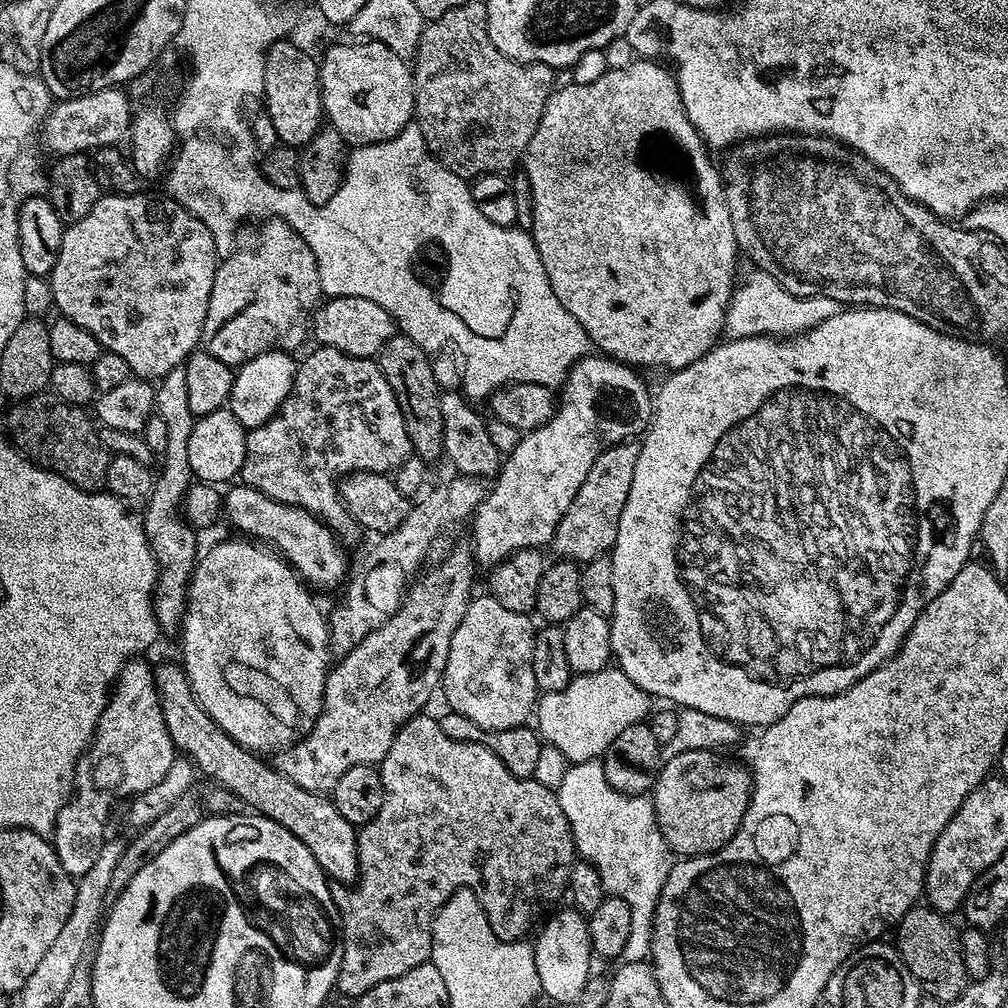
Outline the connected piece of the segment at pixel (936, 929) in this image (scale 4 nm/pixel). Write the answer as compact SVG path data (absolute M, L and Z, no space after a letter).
M931 906L911 908L895 925L894 947L899 952L906 970L929 997L947 1002L958 998L968 989L970 977L962 958L960 932L951 924L949 917Z

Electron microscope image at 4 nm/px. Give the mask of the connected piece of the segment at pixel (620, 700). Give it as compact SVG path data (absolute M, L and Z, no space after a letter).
M609 666L601 671L575 675L561 691L543 693L537 701L536 726L541 737L568 759L569 763L584 763L603 757L610 743L622 731L634 724L645 721L652 710L652 698L648 692L636 686L618 666Z

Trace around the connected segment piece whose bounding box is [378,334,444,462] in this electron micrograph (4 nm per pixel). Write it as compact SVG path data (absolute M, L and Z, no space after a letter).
M394 334L380 347L378 363L386 382L390 382L390 390L394 390L394 398L398 398L413 453L425 462L441 459L444 456L440 405L442 389L436 384L429 353L424 352L422 346L418 346L418 342L409 336Z

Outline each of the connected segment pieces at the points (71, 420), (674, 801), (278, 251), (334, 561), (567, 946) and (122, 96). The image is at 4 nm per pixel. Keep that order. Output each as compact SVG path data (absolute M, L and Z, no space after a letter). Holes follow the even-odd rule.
M45 390L17 400L11 407L6 435L20 455L40 468L58 473L84 492L98 492L105 487L110 453L99 440L93 417L89 413L88 417L81 405L62 402L62 398Z
M698 749L671 754L661 763L650 799L664 840L677 857L704 856L726 846L746 814L752 797L752 773L724 756L716 750Z
M275 218L257 223L253 228L256 229L252 232L252 248L237 247L229 256L223 257L217 263L216 273L214 274L214 286L210 290L210 306L206 306L206 322L204 323L204 334L202 337L203 351L214 354L214 358L218 358L218 362L226 362L233 366L245 364L247 360L252 359L254 356L260 356L263 352L283 350L289 354L295 353L295 348L302 347L304 339L309 339L309 320L322 300L318 262L314 258L314 250L310 250L310 246L306 246L304 239L284 220Z
M236 482L227 489L222 500L226 520L240 532L273 544L294 567L304 580L309 580L316 588L336 588L348 572L348 556L345 545L320 519L298 506L290 506L254 490L243 482Z
M567 906L561 912L553 911L543 921L544 929L535 933L534 962L538 966L538 982L541 993L556 1004L572 1006L586 986L593 971L594 953L590 942L588 916L575 907ZM549 919L549 920L548 920ZM548 920L548 921L547 921Z
M123 87L94 90L85 96L75 96L69 100L53 103L48 117L38 133L38 144L53 157L59 158L78 154L91 154L98 148L111 148L119 145L129 135L134 115L134 104Z

